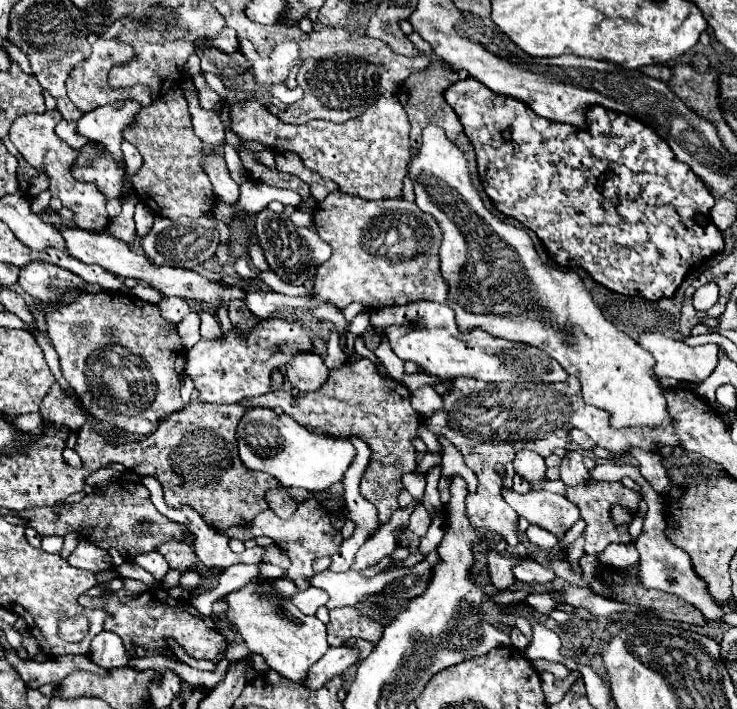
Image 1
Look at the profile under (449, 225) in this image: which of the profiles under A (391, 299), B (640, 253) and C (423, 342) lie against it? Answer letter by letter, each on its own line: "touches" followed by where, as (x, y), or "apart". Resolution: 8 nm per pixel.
A: touches (438, 248)
B: touches (561, 266)
C: touches (503, 338)

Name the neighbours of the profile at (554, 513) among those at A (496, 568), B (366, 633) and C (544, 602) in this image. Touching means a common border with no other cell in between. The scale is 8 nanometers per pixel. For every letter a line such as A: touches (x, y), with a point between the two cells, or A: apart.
A: apart
B: apart
C: apart

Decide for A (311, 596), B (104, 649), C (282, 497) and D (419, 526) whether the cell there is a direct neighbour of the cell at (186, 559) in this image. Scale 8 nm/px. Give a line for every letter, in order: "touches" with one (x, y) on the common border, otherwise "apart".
A: apart
B: apart
C: apart
D: apart

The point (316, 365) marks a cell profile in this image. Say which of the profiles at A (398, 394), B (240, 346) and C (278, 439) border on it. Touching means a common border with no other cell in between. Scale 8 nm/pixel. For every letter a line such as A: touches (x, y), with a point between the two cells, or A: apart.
A: touches (317, 387)
B: touches (293, 355)
C: apart

